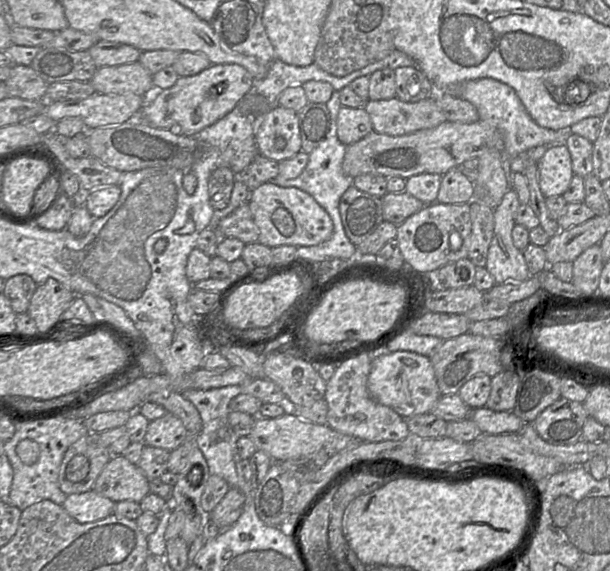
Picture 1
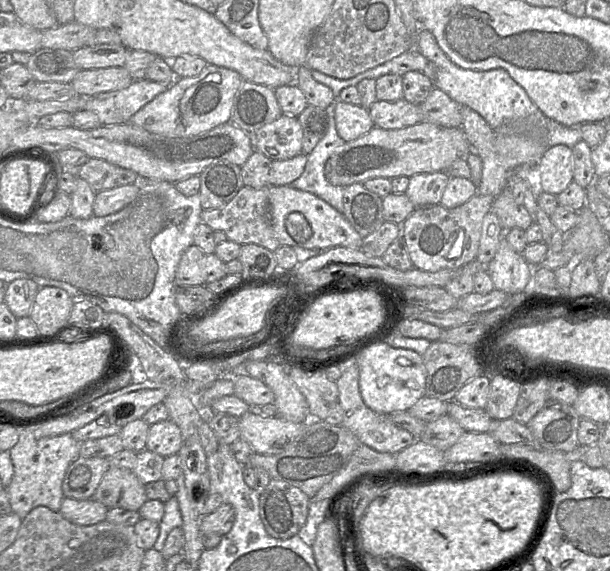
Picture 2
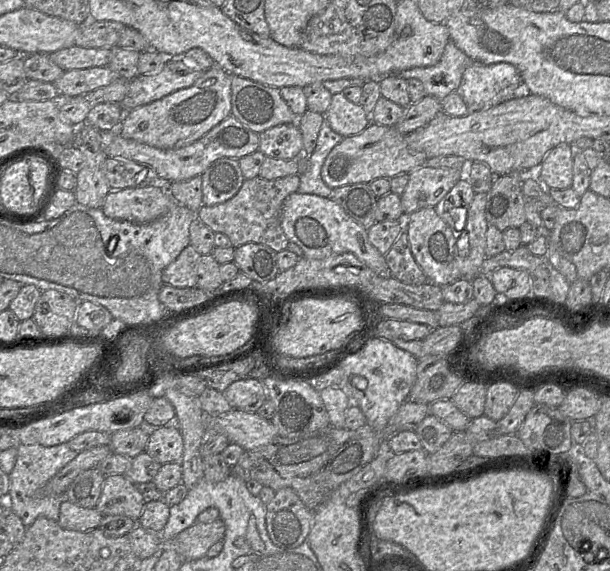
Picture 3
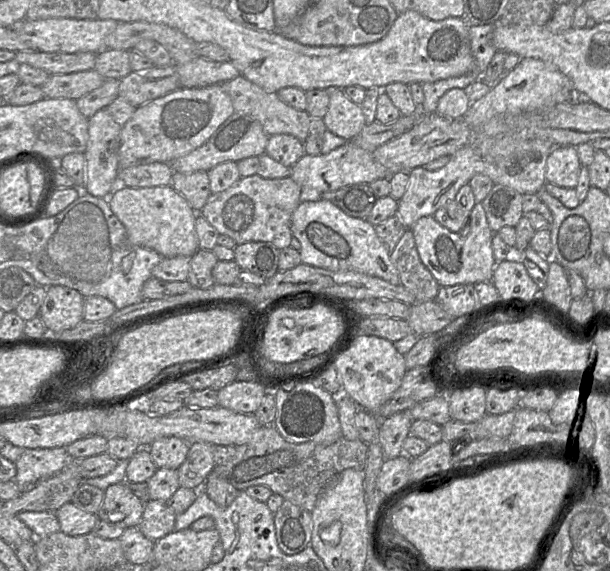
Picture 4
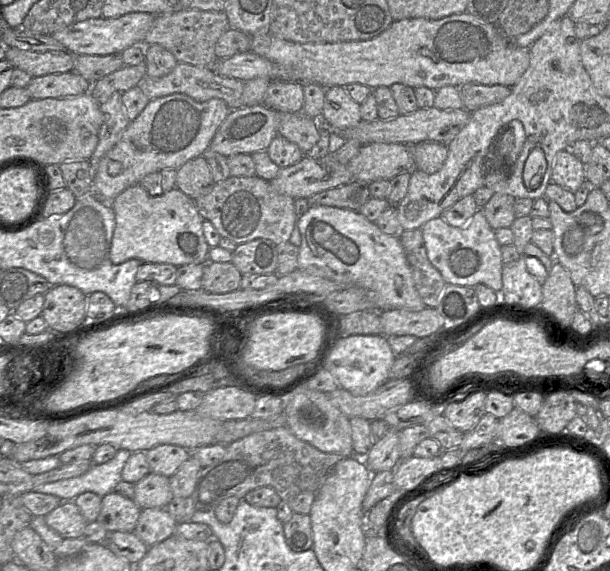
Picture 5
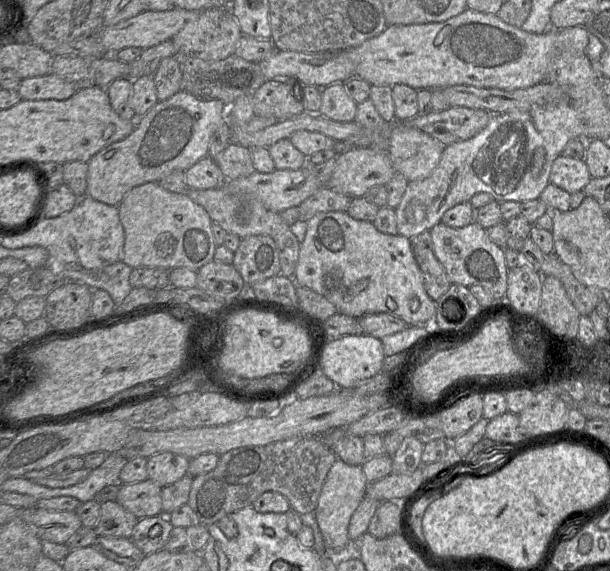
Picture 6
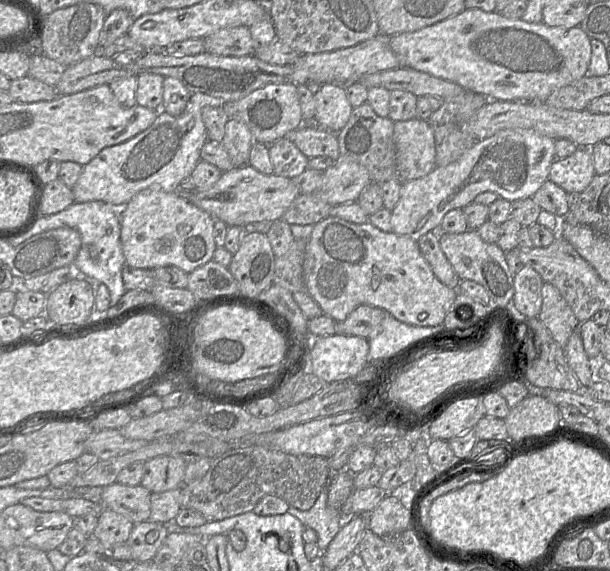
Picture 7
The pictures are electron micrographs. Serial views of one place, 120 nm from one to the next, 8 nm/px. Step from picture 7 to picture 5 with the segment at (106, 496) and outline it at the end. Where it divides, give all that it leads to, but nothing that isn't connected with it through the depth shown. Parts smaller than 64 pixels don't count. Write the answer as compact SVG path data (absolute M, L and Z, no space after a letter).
M149 473L135 484L134 502L141 508L166 508L174 498L169 477Z

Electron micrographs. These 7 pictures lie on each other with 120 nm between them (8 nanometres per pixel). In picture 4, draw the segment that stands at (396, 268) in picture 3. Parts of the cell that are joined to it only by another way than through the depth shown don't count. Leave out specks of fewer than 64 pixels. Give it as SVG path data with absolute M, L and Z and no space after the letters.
M410 229L404 232L390 258L398 270L400 284L415 296L417 302L435 300L440 286L420 260Z

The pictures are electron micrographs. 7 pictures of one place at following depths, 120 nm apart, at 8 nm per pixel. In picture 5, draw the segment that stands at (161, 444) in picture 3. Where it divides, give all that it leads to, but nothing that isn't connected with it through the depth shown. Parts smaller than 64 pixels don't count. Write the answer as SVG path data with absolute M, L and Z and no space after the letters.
M163 444L146 452L152 473L171 477L191 455L191 451L177 445Z

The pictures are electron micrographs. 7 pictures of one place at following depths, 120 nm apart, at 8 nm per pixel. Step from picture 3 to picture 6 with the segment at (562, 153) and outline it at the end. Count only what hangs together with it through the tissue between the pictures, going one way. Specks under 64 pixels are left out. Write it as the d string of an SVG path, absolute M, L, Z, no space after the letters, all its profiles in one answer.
M559 155L553 162L550 183L569 194L583 191L590 179L585 160Z

